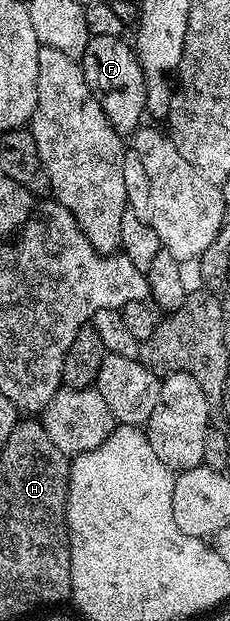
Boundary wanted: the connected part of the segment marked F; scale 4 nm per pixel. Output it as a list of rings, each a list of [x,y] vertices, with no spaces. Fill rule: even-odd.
[[[90,35],[81,65],[85,80],[95,93],[95,98],[111,122],[111,127],[121,136],[131,136],[144,121],[143,109],[147,106],[149,79],[143,72],[139,55],[135,53],[132,43],[123,41],[120,36]]]

